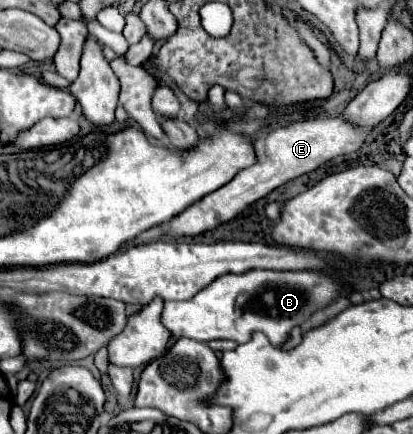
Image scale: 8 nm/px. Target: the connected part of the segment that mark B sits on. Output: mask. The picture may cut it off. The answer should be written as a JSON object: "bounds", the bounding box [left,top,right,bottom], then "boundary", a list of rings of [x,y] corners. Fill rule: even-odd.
{"bounds":[161,271,339,345],"boundary":[[[247,271],[241,275],[221,275],[203,291],[199,291],[189,301],[169,301],[163,307],[161,323],[167,327],[173,339],[189,337],[193,341],[213,341],[213,339],[233,339],[237,343],[247,343],[253,331],[261,331],[269,337],[273,345],[283,345],[295,325],[301,325],[315,309],[325,307],[339,295],[339,285],[315,271]]]}

